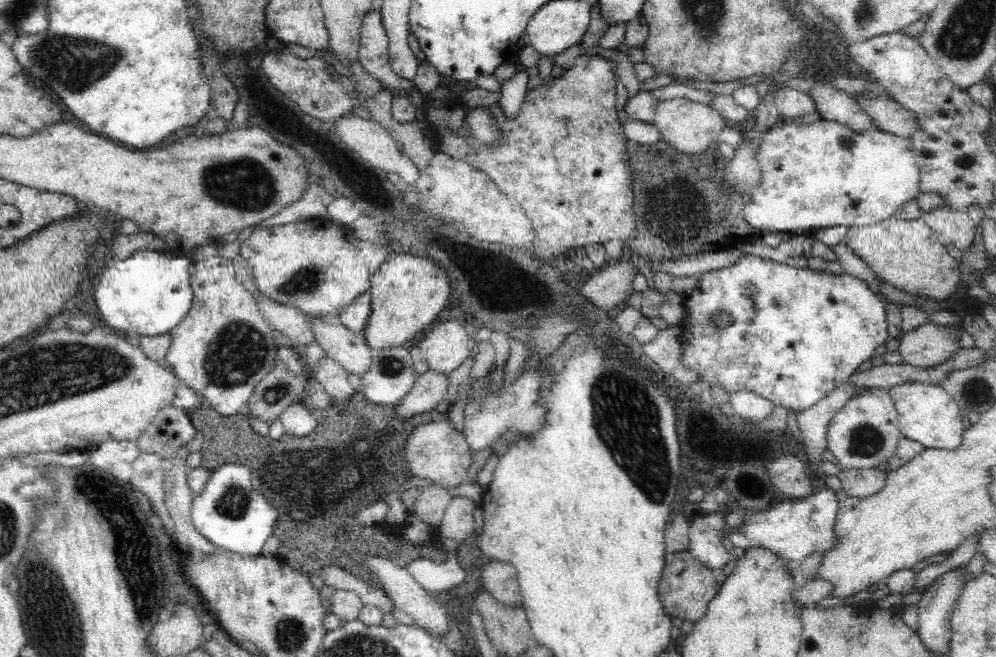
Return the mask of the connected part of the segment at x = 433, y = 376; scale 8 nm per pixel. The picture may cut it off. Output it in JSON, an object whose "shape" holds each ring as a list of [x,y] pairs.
{"shape":[[[432,369],[418,375],[415,387],[396,405],[396,416],[410,418],[430,408],[436,408],[447,396],[450,384],[448,381],[446,373]]]}

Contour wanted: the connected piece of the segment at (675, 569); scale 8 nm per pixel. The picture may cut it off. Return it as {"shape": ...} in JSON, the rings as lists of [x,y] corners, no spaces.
{"shape":[[[688,550],[665,554],[665,565],[658,588],[664,610],[671,617],[678,616],[694,623],[704,616],[708,602],[718,592],[711,569],[696,560]]]}

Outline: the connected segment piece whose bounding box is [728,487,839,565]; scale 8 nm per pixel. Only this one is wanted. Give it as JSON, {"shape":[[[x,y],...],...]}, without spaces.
{"shape":[[[826,487],[812,496],[778,503],[768,511],[748,515],[736,532],[730,530],[729,540],[733,542],[733,546],[743,549],[759,544],[799,565],[806,556],[816,552],[824,556],[837,545],[834,527],[838,509],[835,492]]]}

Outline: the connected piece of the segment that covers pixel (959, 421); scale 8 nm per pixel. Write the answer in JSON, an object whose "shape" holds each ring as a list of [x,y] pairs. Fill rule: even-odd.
{"shape":[[[911,382],[893,386],[888,391],[898,413],[901,436],[922,444],[924,449],[953,451],[962,444],[967,426],[965,414],[961,413],[961,408],[947,390],[941,386]]]}

